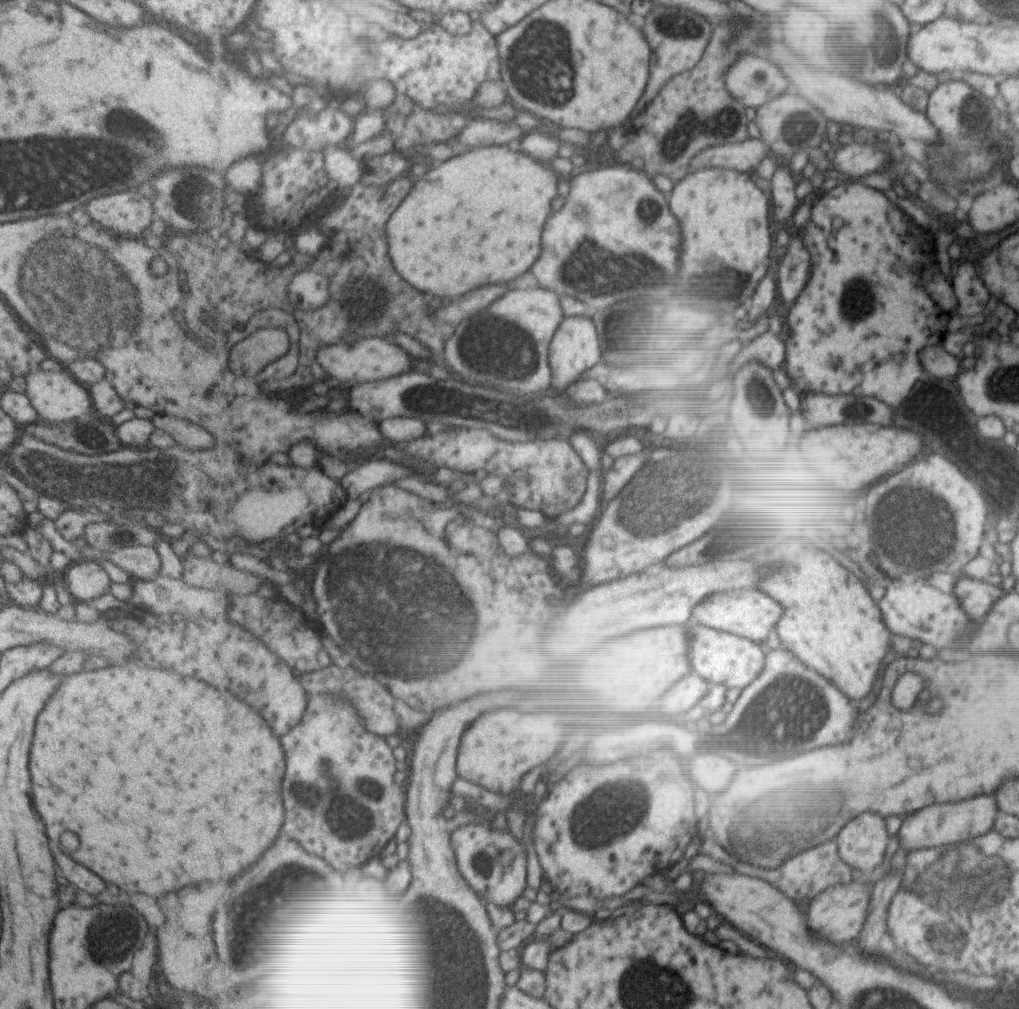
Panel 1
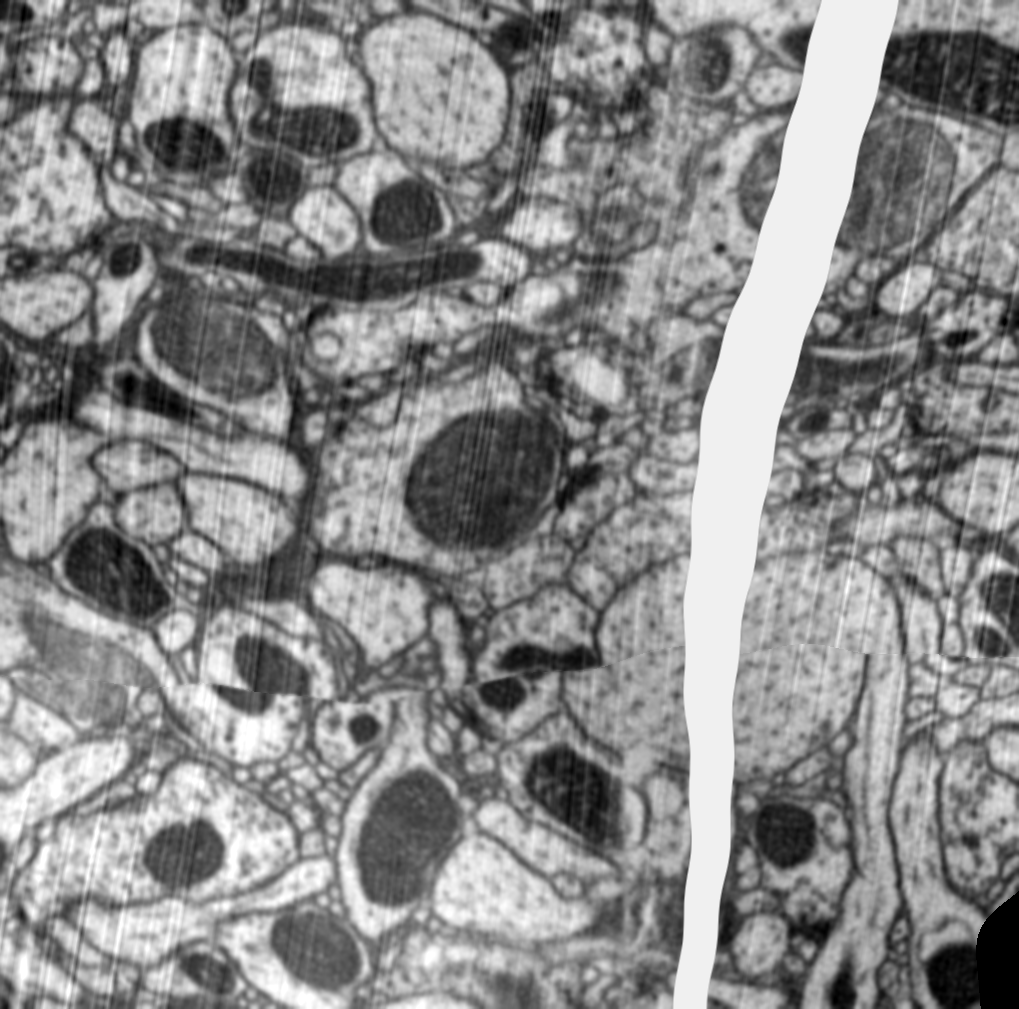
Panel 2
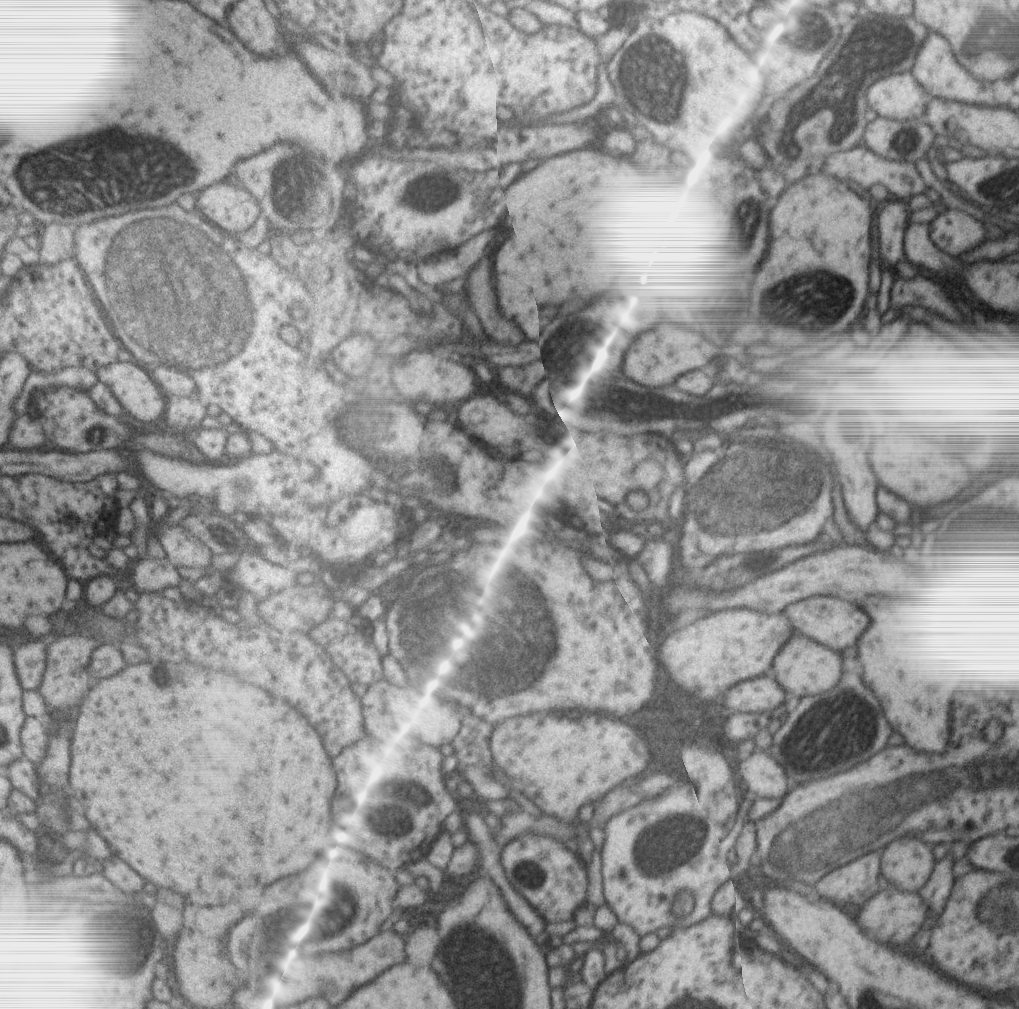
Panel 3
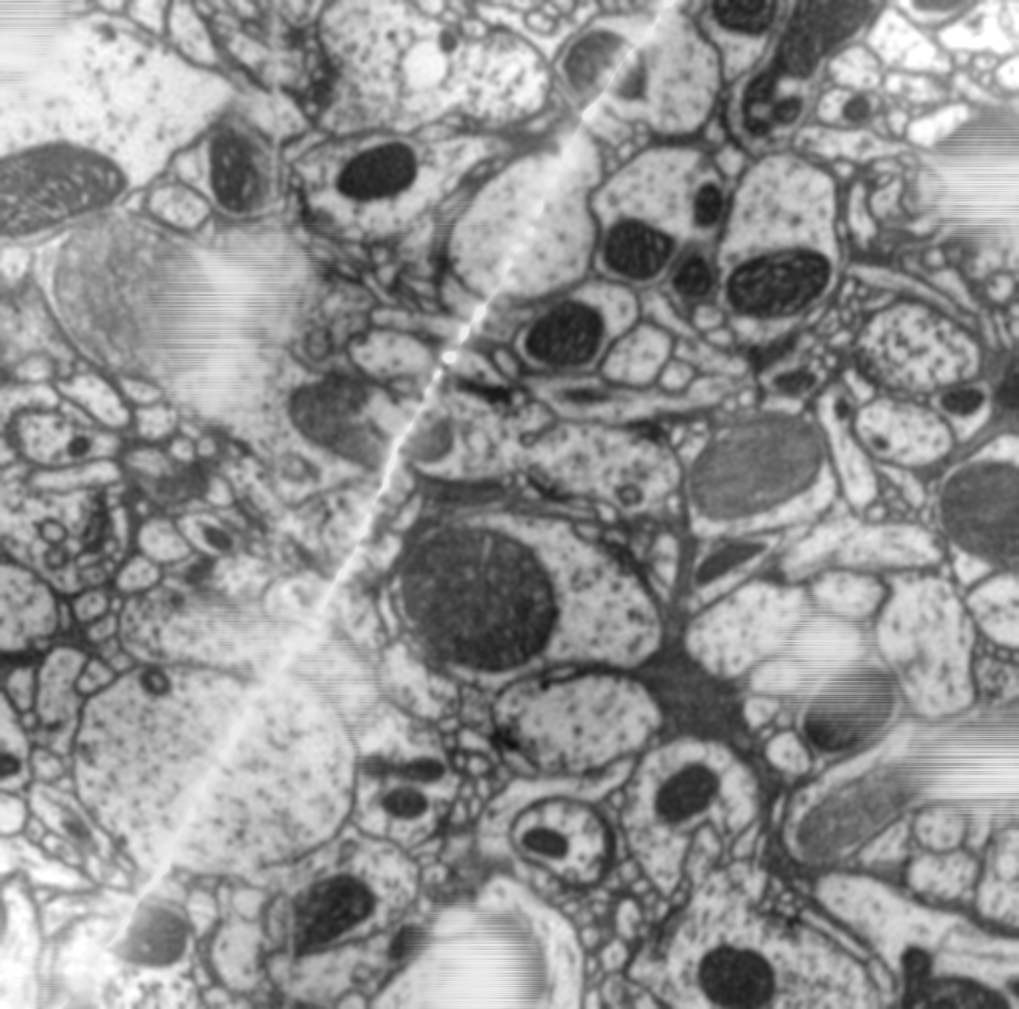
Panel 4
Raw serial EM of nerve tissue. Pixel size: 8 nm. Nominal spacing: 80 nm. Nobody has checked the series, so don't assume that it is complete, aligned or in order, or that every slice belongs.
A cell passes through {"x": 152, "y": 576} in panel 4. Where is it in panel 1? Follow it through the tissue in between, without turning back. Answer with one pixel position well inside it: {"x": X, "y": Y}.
{"x": 86, "y": 581}

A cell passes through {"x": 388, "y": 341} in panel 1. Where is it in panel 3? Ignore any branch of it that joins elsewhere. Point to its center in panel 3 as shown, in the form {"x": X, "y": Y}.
{"x": 424, "y": 377}

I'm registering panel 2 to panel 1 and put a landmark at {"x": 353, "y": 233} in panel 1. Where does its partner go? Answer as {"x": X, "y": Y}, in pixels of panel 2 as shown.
{"x": 548, "y": 103}

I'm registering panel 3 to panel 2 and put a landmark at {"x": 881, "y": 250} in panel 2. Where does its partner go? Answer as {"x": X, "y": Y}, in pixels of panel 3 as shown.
{"x": 171, "y": 354}

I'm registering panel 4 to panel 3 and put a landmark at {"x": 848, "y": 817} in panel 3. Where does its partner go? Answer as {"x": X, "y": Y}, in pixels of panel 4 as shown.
{"x": 873, "y": 787}

